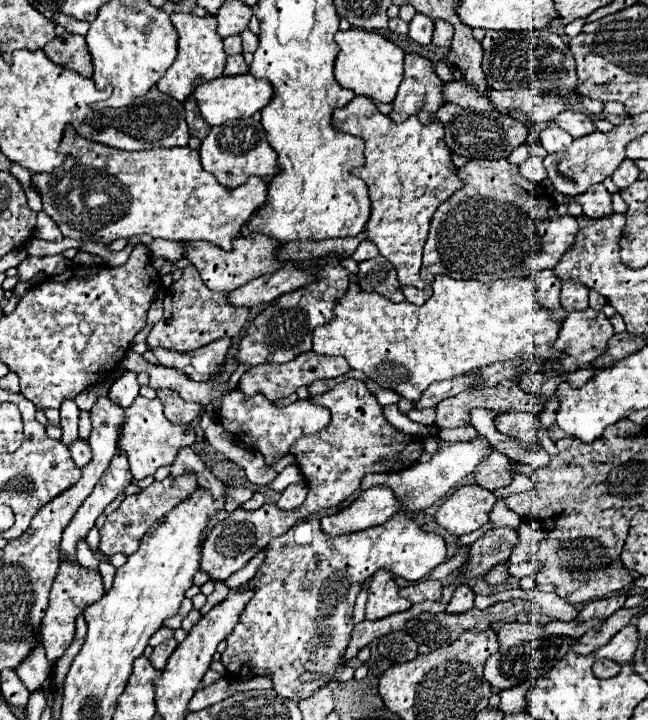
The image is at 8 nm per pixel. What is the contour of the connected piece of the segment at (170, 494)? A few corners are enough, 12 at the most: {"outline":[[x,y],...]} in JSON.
{"outline":[[167,476],[125,496],[99,530],[107,556],[133,554],[145,532],[197,488]]}

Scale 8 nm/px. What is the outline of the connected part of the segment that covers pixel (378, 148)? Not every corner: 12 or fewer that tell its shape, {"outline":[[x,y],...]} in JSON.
{"outline":[[371,98],[333,112],[365,140],[367,240],[401,286],[431,216],[463,186],[441,122],[397,124]]}

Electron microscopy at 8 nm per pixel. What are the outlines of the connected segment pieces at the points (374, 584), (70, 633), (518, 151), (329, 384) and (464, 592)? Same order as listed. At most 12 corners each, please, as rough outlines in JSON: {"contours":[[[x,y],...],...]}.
{"contours":[[[377,572],[369,584],[367,620],[409,610],[393,574]],[[61,562],[41,620],[55,664],[75,636],[75,618],[103,596],[97,570]],[[527,144],[515,148],[509,156],[511,164],[521,166],[531,150]],[[317,380],[309,386],[311,396],[335,388],[335,380]],[[459,586],[447,604],[449,614],[473,608],[473,590]]]}

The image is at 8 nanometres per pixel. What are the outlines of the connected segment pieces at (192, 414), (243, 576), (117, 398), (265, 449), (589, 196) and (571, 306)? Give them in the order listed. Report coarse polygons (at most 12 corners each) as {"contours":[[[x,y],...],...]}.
{"contours":[[[157,390],[167,420],[189,424],[199,416],[197,402],[185,402],[175,390]],[[257,554],[245,568],[225,580],[227,588],[239,588],[255,576],[263,560]],[[135,372],[113,382],[109,400],[129,408],[139,396]],[[239,390],[223,398],[227,432],[271,466],[305,434],[331,420],[327,408],[297,400],[279,408]],[[603,184],[567,198],[555,194],[557,204],[579,202],[587,218],[611,216],[611,194]],[[565,280],[561,306],[567,312],[585,310],[589,290]]]}

